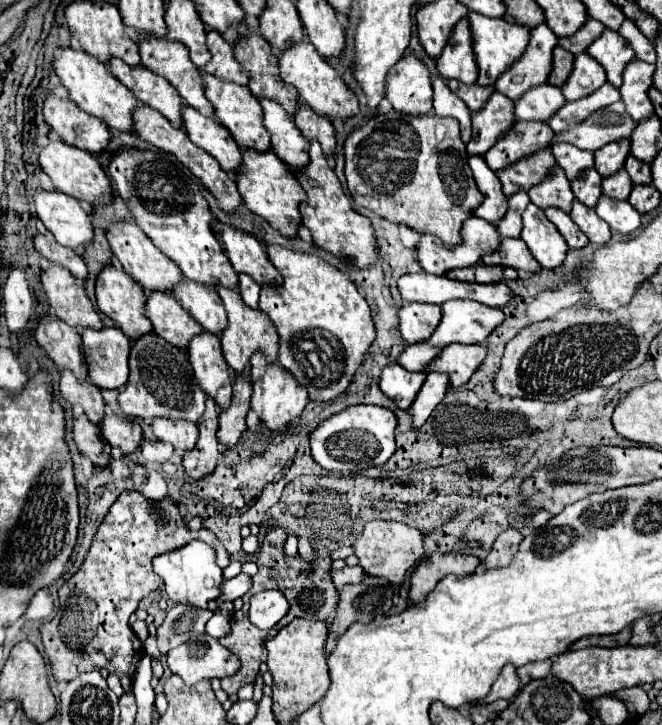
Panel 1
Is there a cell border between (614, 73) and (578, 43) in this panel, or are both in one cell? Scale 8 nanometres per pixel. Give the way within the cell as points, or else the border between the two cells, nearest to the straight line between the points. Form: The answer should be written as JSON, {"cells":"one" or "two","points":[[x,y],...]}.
{"cells":"two","points":[[587,53],[587,49],[600,36],[602,36],[604,30],[607,29]]}

